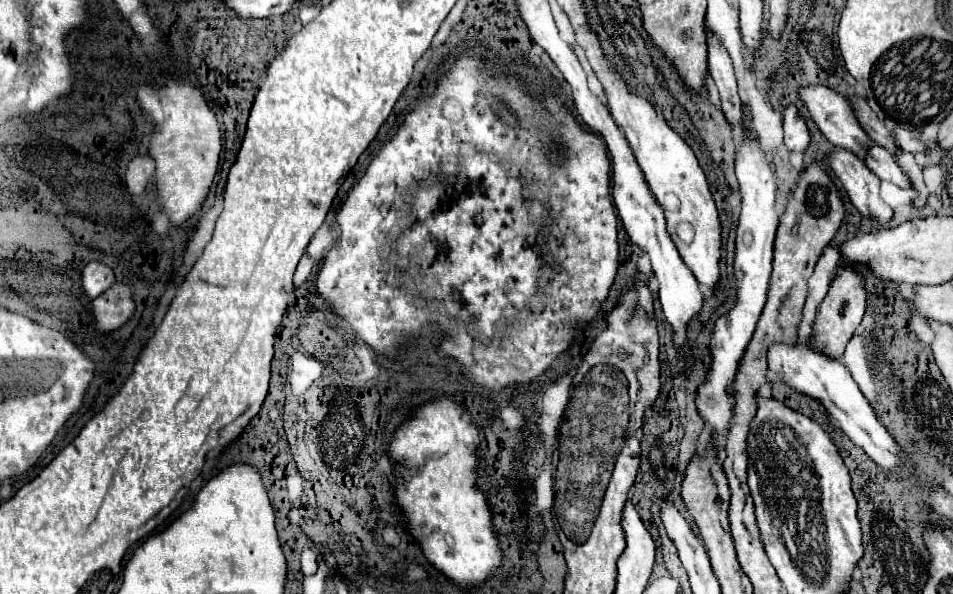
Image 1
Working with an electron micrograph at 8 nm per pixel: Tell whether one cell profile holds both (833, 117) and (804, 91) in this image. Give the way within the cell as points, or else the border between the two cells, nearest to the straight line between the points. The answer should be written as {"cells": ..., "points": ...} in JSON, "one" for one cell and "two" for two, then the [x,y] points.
{"cells":"one","points":[[836,117],[841,112],[825,104]]}

